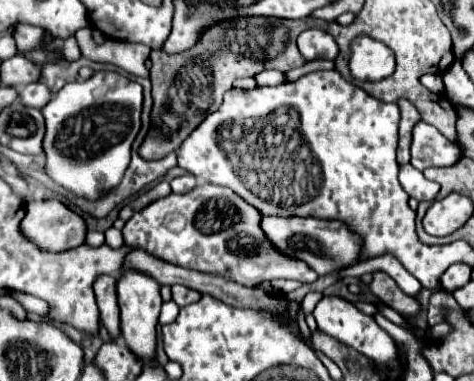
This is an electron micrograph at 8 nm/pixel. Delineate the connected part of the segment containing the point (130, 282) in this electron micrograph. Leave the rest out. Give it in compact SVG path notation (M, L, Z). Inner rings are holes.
M128 271L118 281L116 287L118 287L118 307L120 307L120 329L128 349L138 359L142 359L144 365L156 363L156 325L162 305L158 283L148 275L142 275L138 271Z

